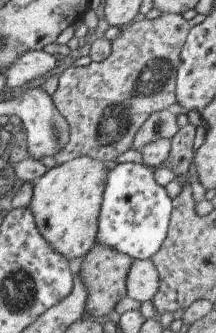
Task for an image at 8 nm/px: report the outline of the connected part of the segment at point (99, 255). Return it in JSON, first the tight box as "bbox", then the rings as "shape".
{"bbox":[78,243,134,316],"shape":[[[96,243],[91,251],[85,256],[78,269],[79,274],[85,279],[89,297],[86,312],[93,316],[108,315],[115,309],[115,305],[121,298],[127,296],[127,278],[134,260],[131,256],[119,253],[116,249]]]}

